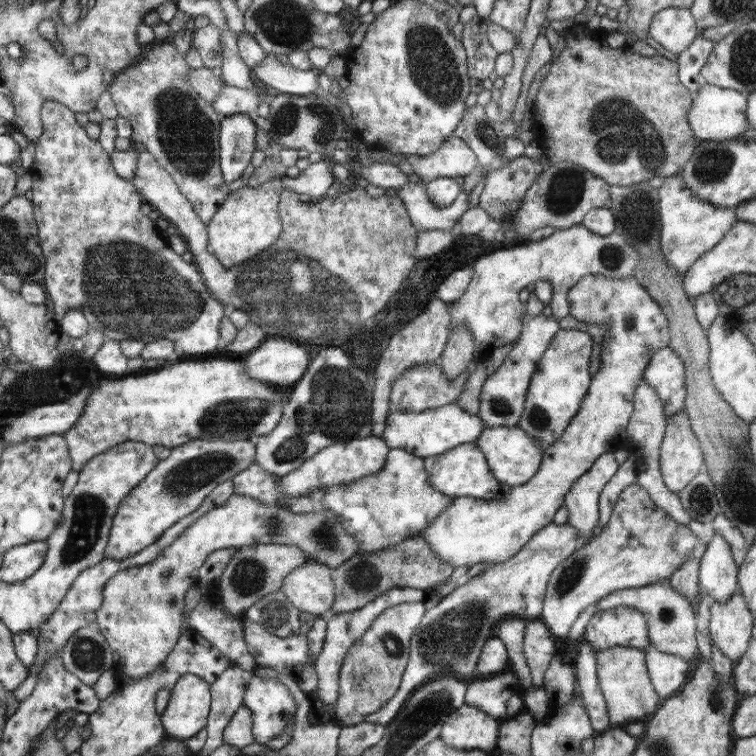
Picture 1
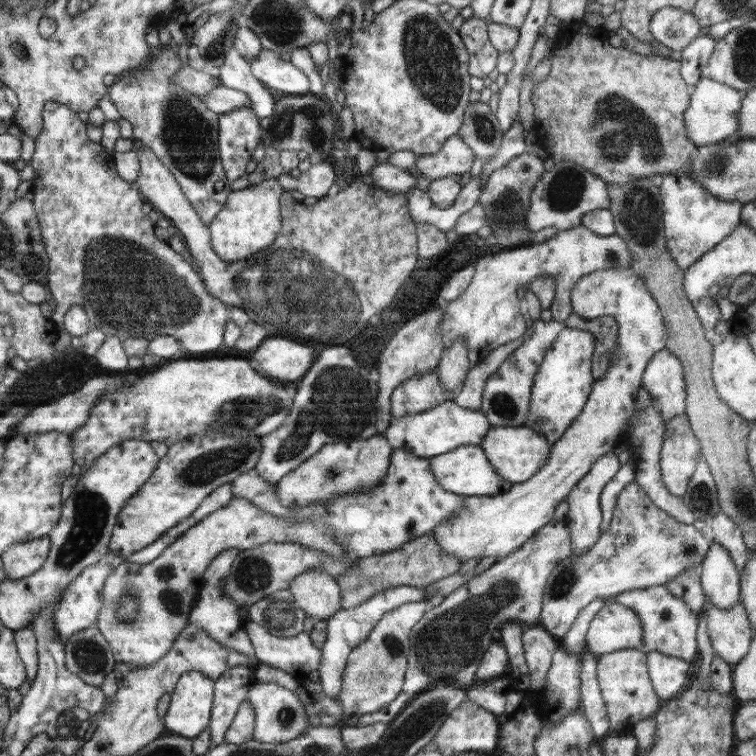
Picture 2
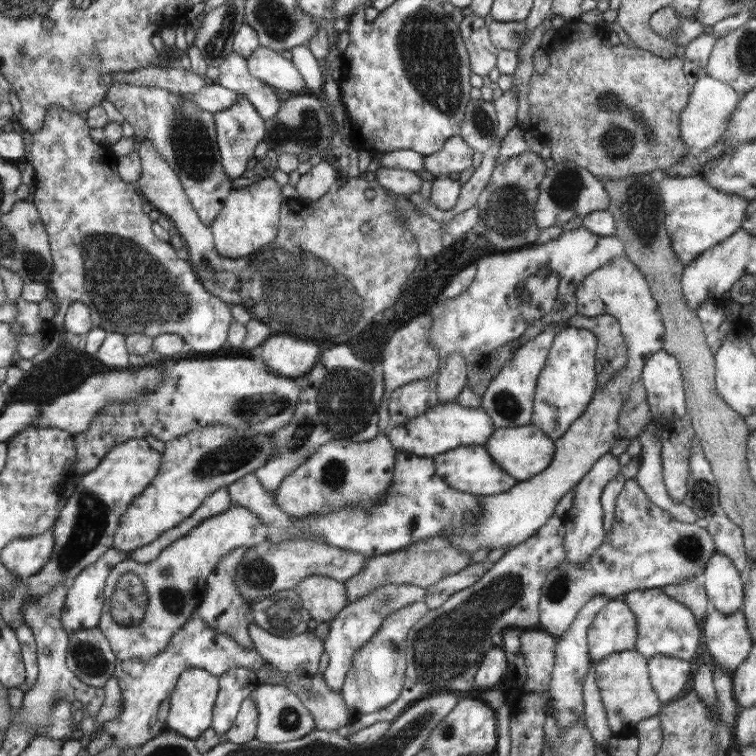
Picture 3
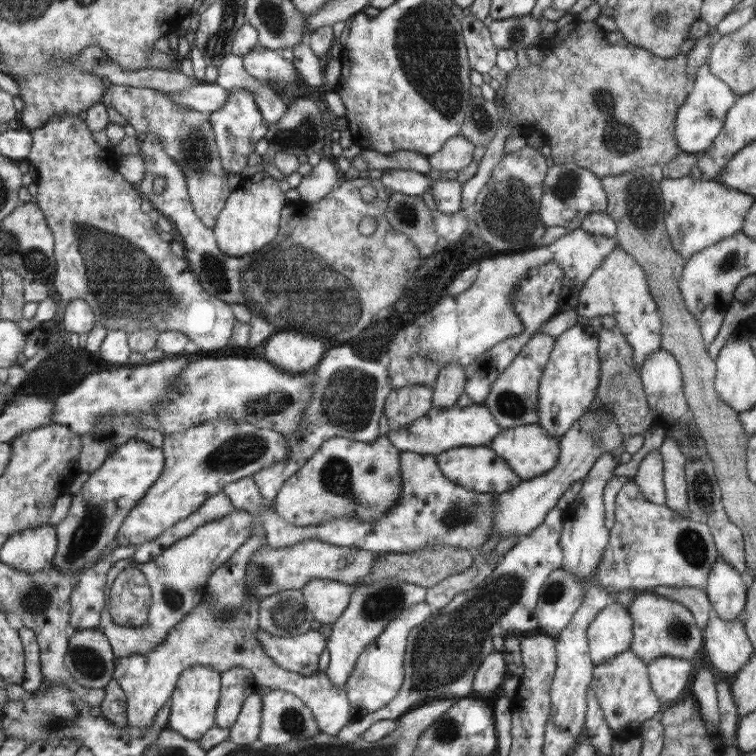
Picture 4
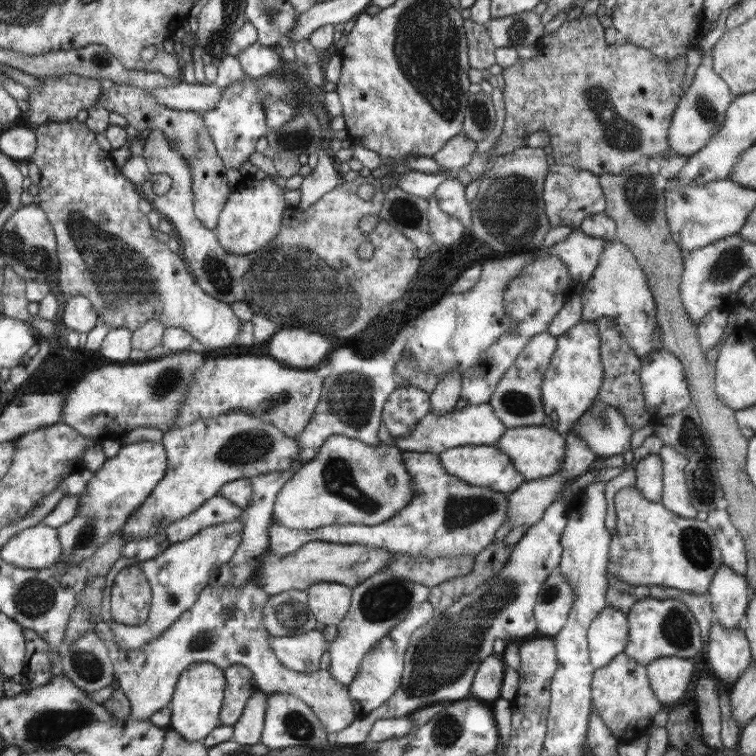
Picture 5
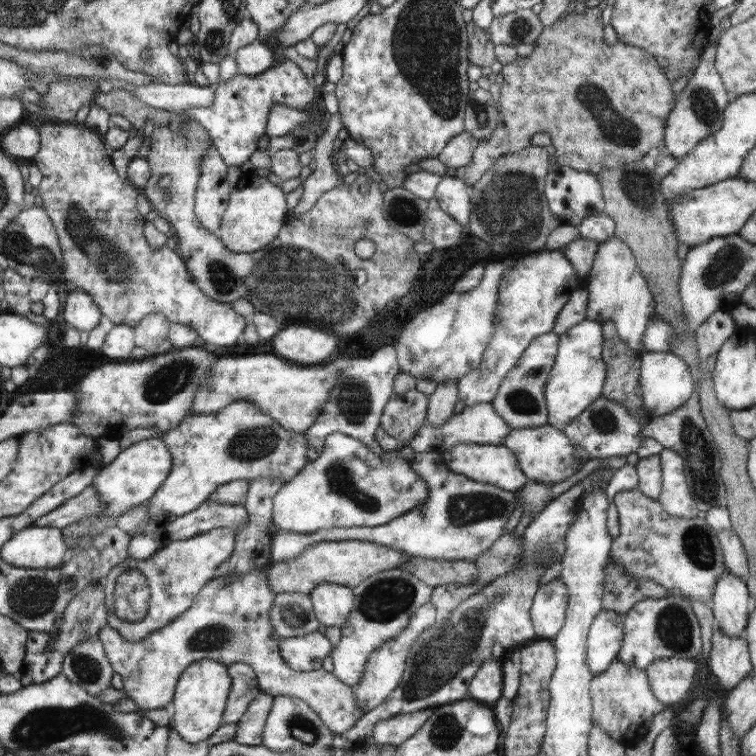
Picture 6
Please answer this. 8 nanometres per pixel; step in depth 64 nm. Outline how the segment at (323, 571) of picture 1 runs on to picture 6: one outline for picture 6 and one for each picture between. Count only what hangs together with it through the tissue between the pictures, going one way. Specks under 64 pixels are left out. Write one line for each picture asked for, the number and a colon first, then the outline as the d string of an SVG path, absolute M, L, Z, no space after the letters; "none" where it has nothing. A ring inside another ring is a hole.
2: M311 568L299 574L287 590L293 592L299 608L315 620L327 620L341 610L341 586L323 568Z
3: M309 576L301 580L293 590L297 590L303 608L307 608L317 622L329 624L349 604L345 584L329 576Z
4: M309 580L301 588L307 610L313 612L319 624L335 624L337 618L347 610L353 590L353 586L337 580Z
5: M313 584L305 592L309 594L309 608L313 610L313 616L325 626L341 624L351 608L353 590L345 584Z
6: M319 584L309 594L315 618L323 626L343 626L355 606L353 588L341 584Z

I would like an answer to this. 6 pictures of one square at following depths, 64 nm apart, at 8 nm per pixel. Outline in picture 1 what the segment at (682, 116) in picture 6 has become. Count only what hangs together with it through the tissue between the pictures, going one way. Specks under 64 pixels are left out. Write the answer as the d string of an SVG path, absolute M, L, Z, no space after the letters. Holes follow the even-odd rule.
M705 82L697 90L697 94L693 94L693 104L691 110L687 112L687 120L697 140L715 140L715 142L735 140L739 134L751 128L747 122L745 108L747 108L747 94Z

